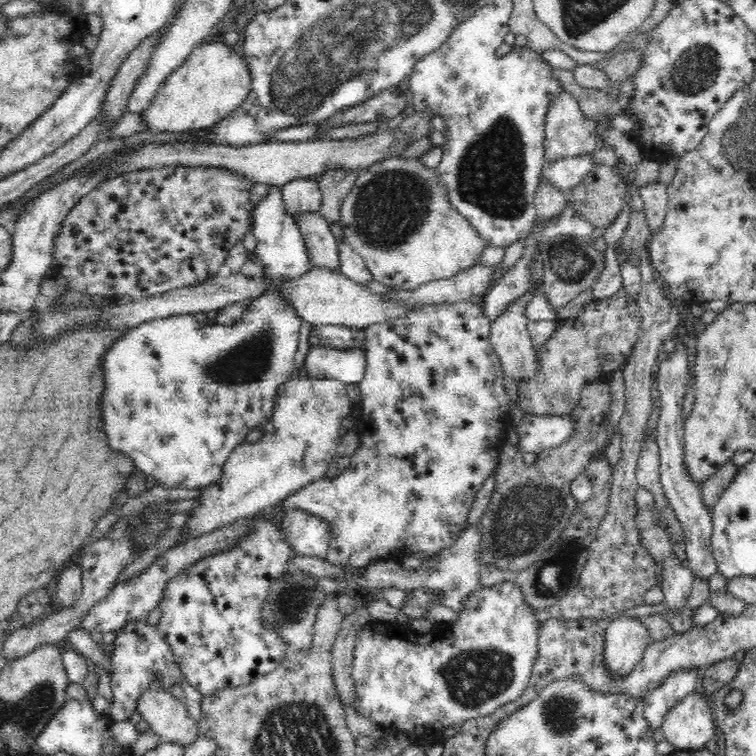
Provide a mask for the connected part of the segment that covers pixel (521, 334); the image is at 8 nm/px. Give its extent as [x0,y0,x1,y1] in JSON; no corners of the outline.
[490,284,543,380]

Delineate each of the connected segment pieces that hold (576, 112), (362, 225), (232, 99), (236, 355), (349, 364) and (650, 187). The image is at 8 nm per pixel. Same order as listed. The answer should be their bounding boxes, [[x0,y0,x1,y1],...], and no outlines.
[[544,90,602,163],[339,157,488,290],[141,38,252,135],[102,289,302,488],[305,346,367,383],[638,180,667,238]]

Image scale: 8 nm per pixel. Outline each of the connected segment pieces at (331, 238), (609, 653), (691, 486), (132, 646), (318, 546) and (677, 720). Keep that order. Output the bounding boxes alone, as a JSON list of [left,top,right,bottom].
[[292,212,340,271],[604,616,654,677],[654,345,717,580],[108,620,184,721],[281,510,332,558],[660,688,717,750]]

